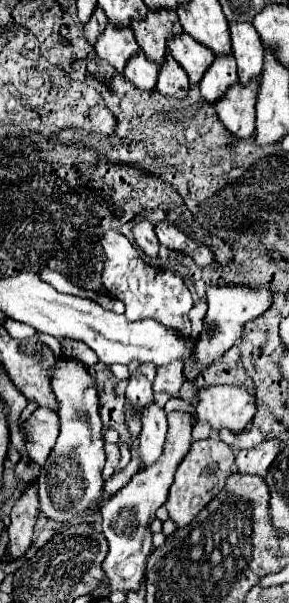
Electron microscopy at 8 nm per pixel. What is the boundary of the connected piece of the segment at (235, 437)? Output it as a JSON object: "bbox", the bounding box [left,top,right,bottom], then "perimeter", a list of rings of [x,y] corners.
{"bbox":[219,426,265,450],"perimeter":[[[247,426],[243,432],[239,434],[233,434],[229,430],[221,430],[219,432],[219,438],[229,444],[233,450],[251,450],[255,446],[259,446],[259,442],[263,442],[265,434],[259,430],[259,428],[253,428],[253,426]]]}

